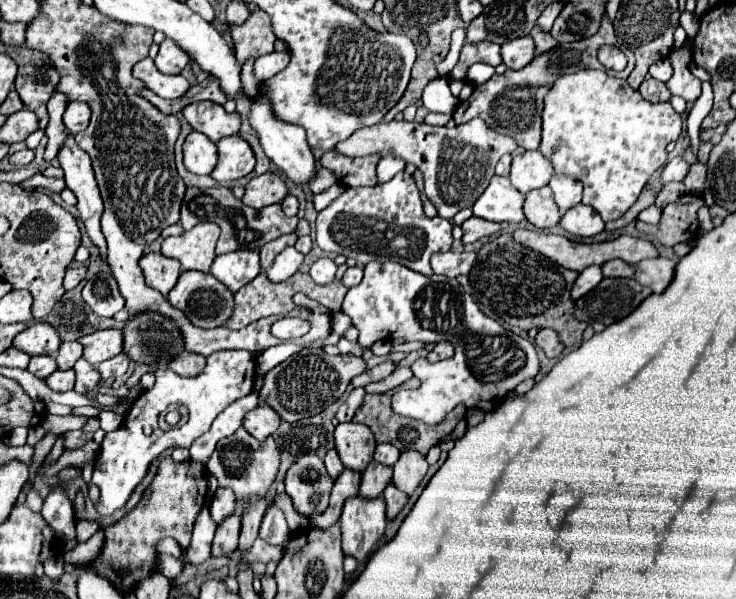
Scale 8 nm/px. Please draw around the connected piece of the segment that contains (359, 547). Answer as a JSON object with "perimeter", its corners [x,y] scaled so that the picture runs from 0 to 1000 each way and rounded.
{"perimeter":[[[470,833],[462,860],[462,880],[467,923],[486,937],[497,937],[524,883],[522,833]]]}

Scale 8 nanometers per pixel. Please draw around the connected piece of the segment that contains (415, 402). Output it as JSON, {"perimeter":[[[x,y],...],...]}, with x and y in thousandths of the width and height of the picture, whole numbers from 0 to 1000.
{"perimeter":[[[505,436],[495,446],[492,472],[473,482],[465,506],[465,519],[476,526],[481,546],[489,553],[486,573],[492,579],[503,579],[511,569],[533,569],[538,563],[549,563],[552,569],[576,569],[582,576],[590,576],[595,569],[611,569],[620,579],[614,599],[603,599],[594,606],[563,606],[560,619],[573,643],[563,653],[541,653],[533,666],[533,679],[541,693],[571,699],[582,710],[595,710],[622,673],[630,673],[633,679],[649,679],[655,686],[671,686],[685,669],[685,663],[701,649],[704,639],[709,639],[717,629],[726,629],[734,616],[728,583],[717,566],[690,556],[677,536],[660,529],[649,516],[644,499],[636,489],[630,489],[625,472],[603,459],[579,462],[554,446],[546,446],[543,439]]]}

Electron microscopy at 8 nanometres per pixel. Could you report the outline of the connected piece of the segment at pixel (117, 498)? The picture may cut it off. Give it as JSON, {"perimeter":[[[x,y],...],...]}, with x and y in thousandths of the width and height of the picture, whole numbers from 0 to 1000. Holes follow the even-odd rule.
{"perimeter":[[[296,586],[283,596],[274,626],[261,633],[245,629],[231,616],[215,616],[209,646],[193,653],[193,659],[174,683],[166,713],[144,723],[139,736],[125,790],[125,806],[136,813],[136,833],[129,843],[132,855],[137,861],[147,861],[168,846],[182,813],[198,796],[204,773],[215,760],[234,746],[258,746],[274,723],[285,716],[288,703],[293,699],[293,693],[299,693],[299,686],[304,686],[315,669],[334,663],[340,653],[345,653],[345,633],[345,599],[337,586]],[[231,676],[250,676],[255,683],[255,703],[242,716],[220,723],[215,713],[215,693]]]}

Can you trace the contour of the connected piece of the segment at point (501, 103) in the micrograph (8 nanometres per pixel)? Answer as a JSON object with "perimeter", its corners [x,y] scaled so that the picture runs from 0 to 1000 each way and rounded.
{"perimeter":[[[821,28],[818,45],[813,48],[810,58],[791,65],[791,68],[783,68],[783,72],[761,72],[758,78],[747,82],[745,88],[728,92],[712,115],[707,115],[707,119],[688,115],[688,122],[671,125],[660,139],[644,145],[644,155],[633,169],[625,169],[617,185],[620,209],[633,205],[644,195],[652,195],[674,222],[707,225],[707,245],[731,249],[739,162],[750,149],[747,142],[753,142],[753,135],[769,122],[783,122],[788,115],[821,115],[810,98],[810,82],[821,72],[840,75],[840,65],[834,58],[834,45],[823,28]]]}

